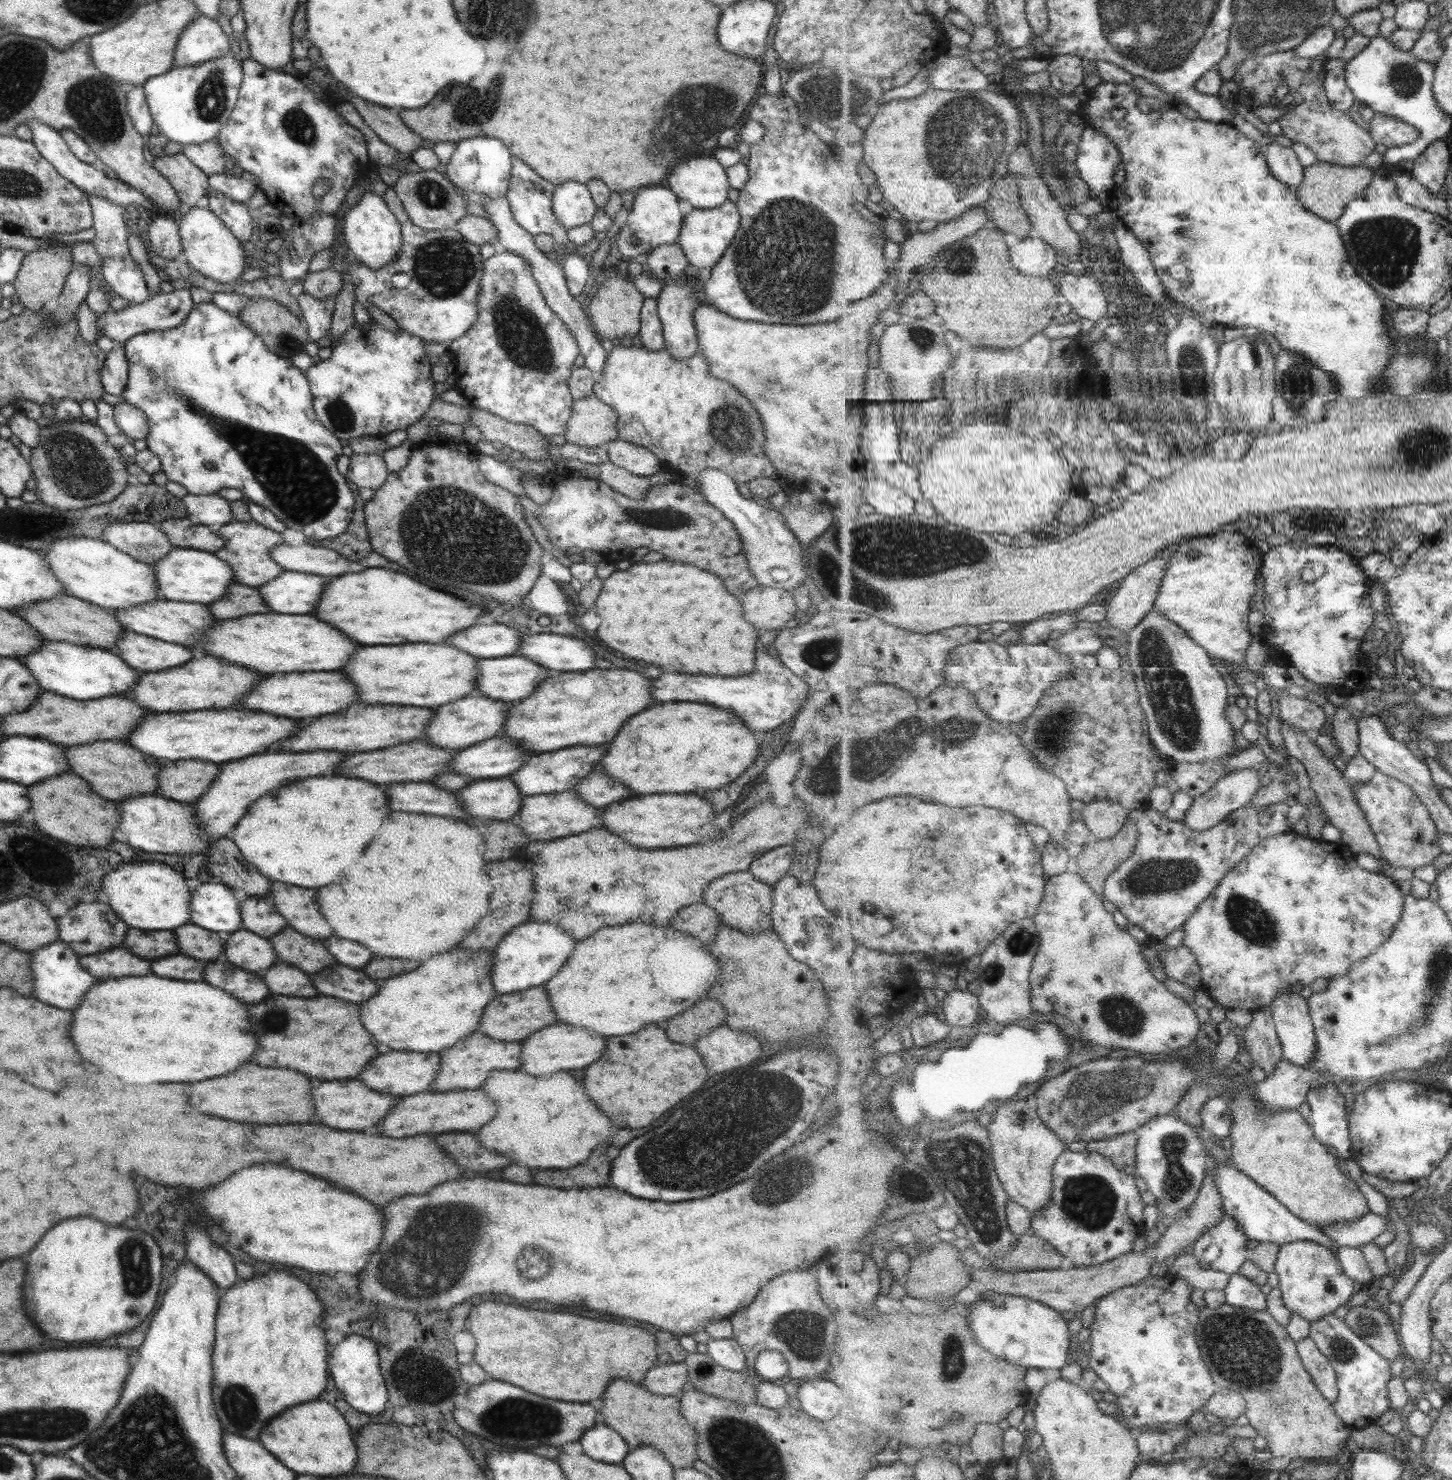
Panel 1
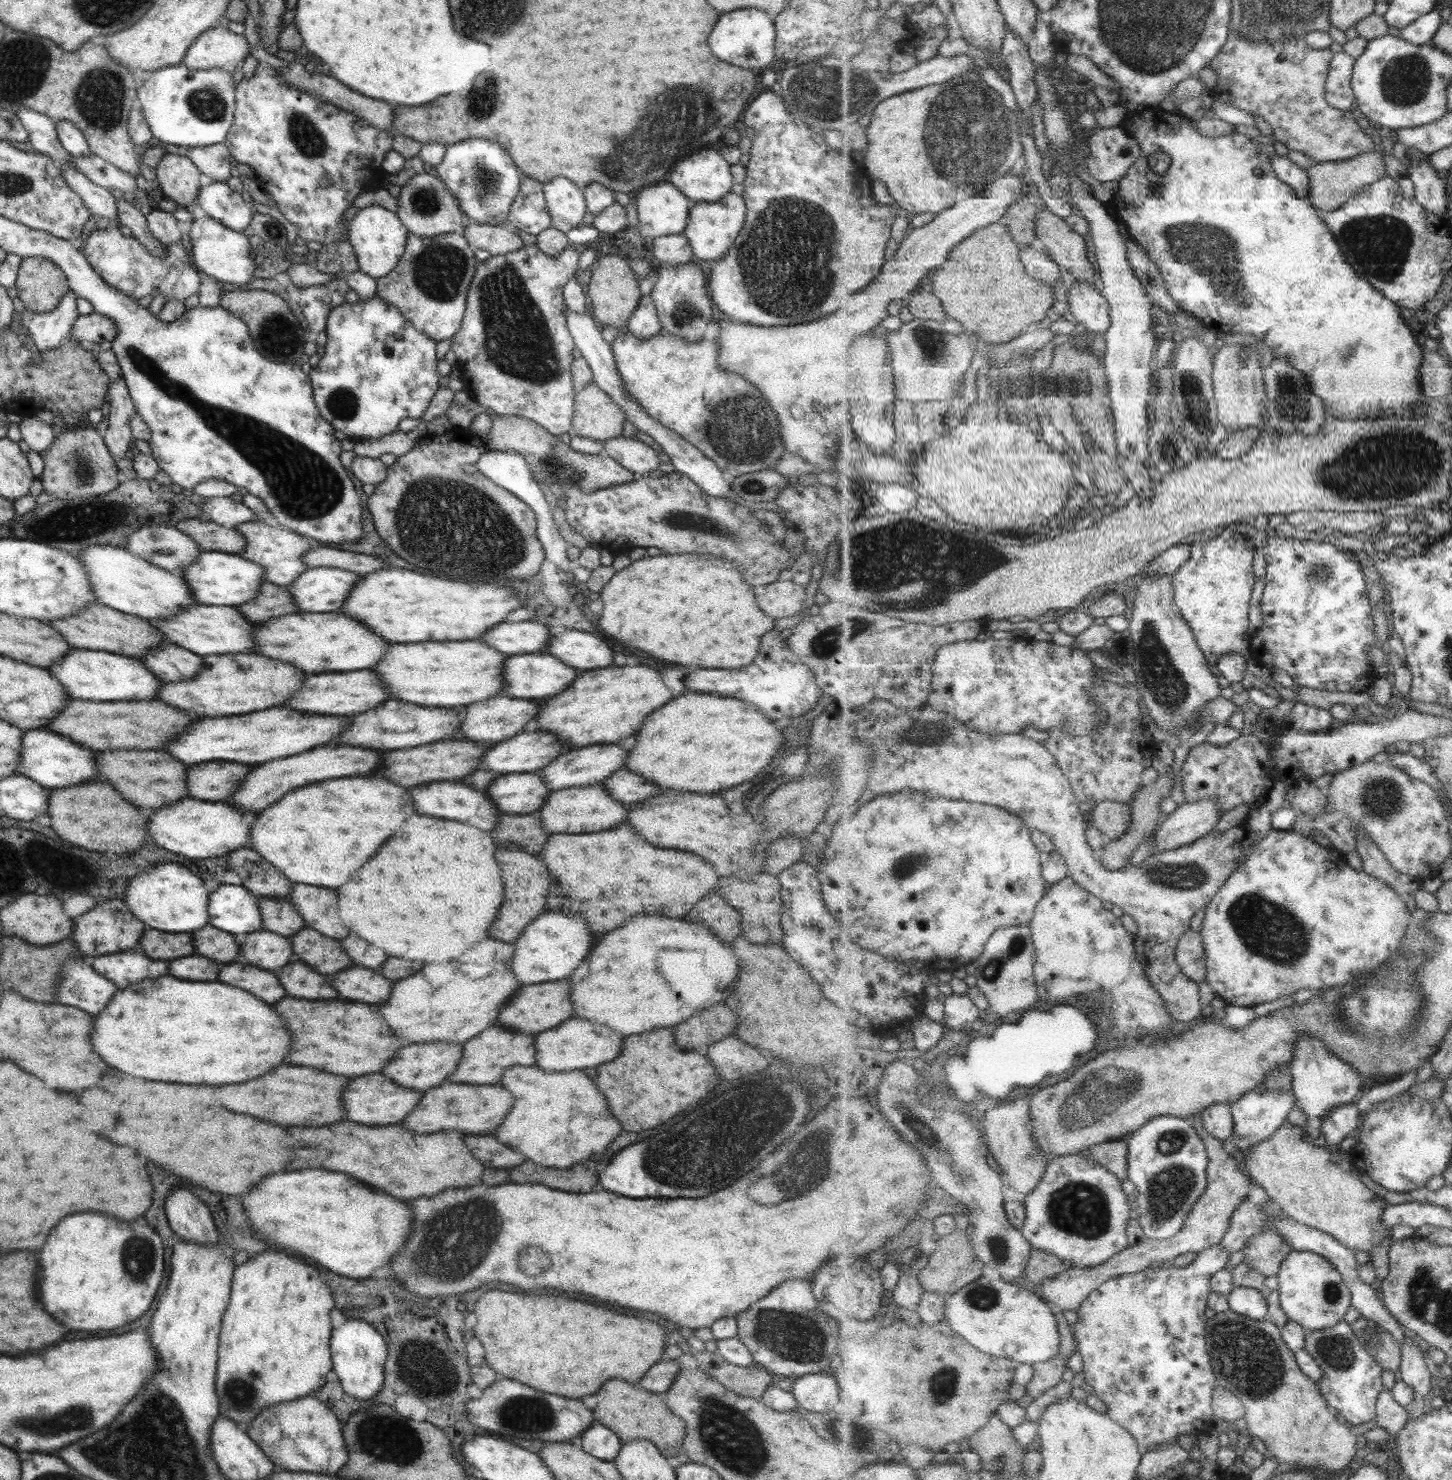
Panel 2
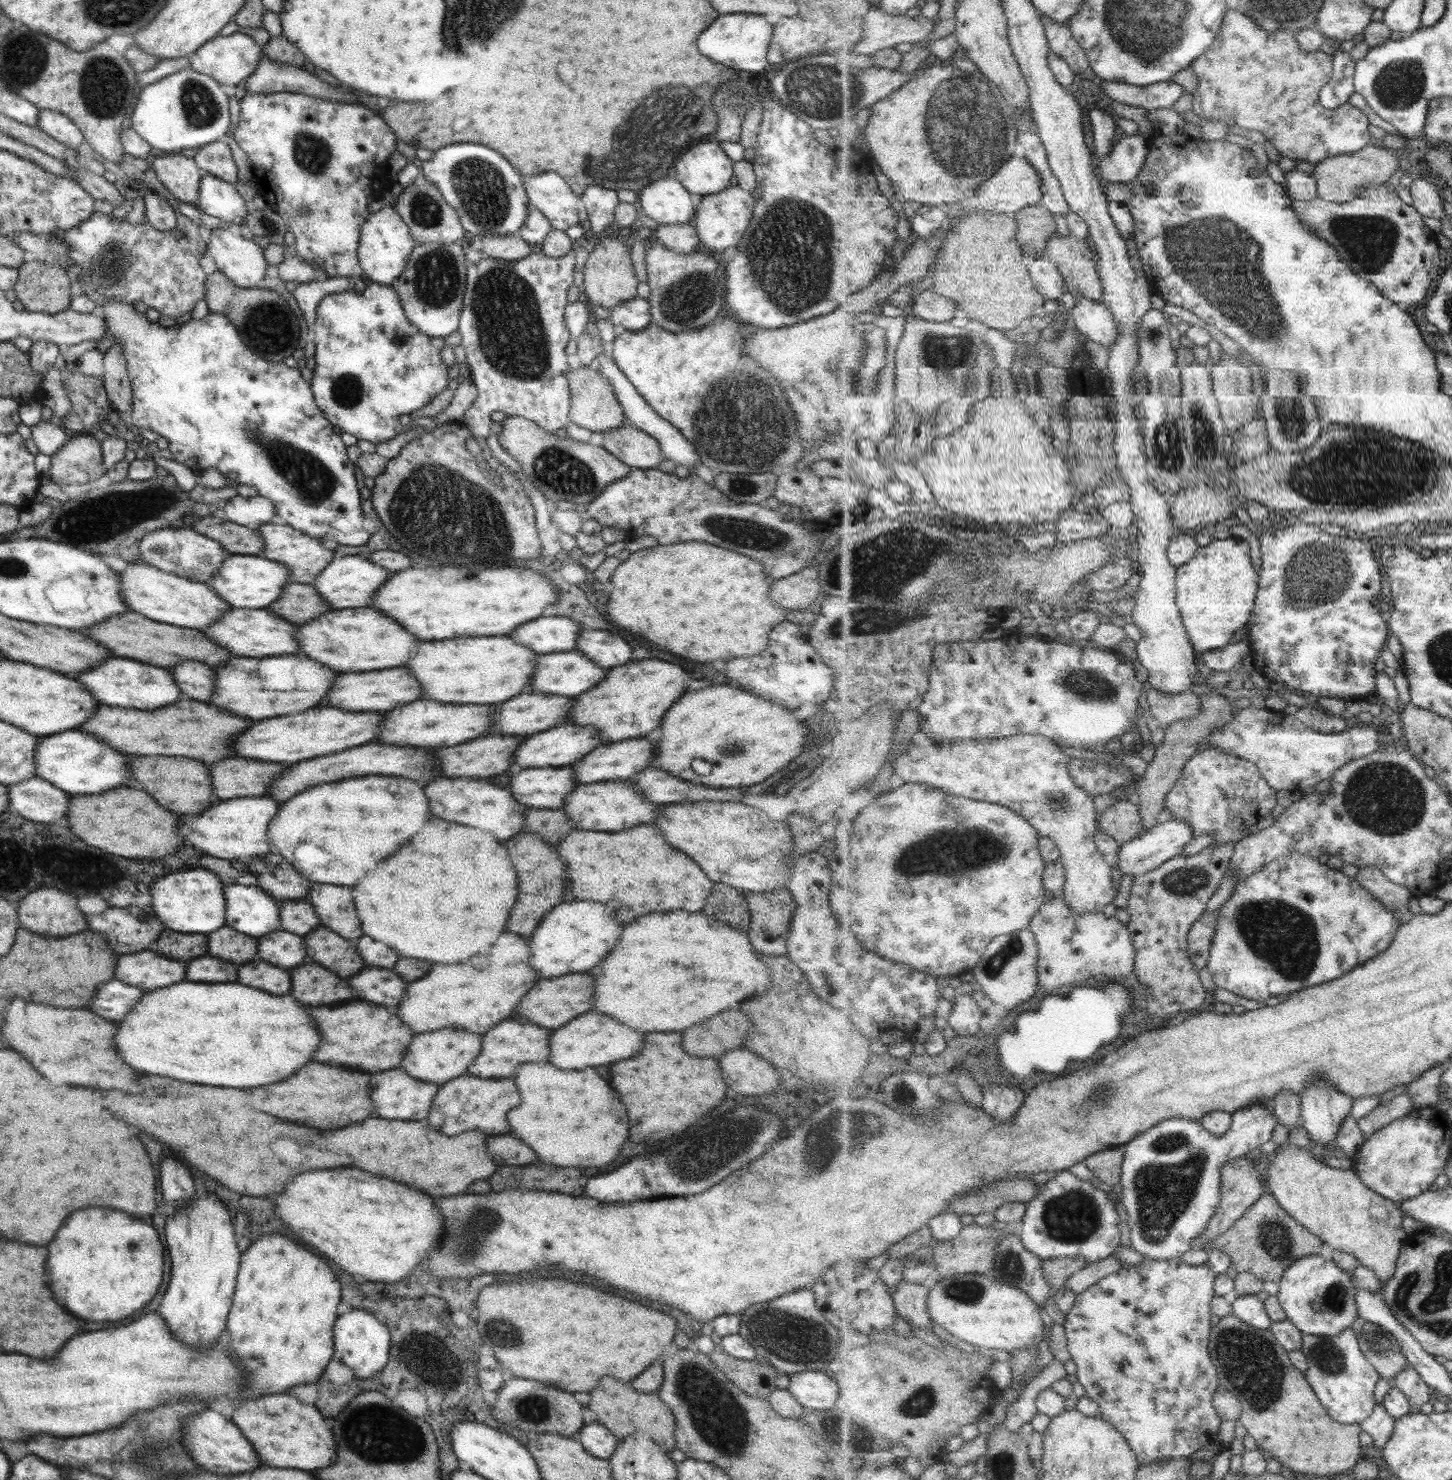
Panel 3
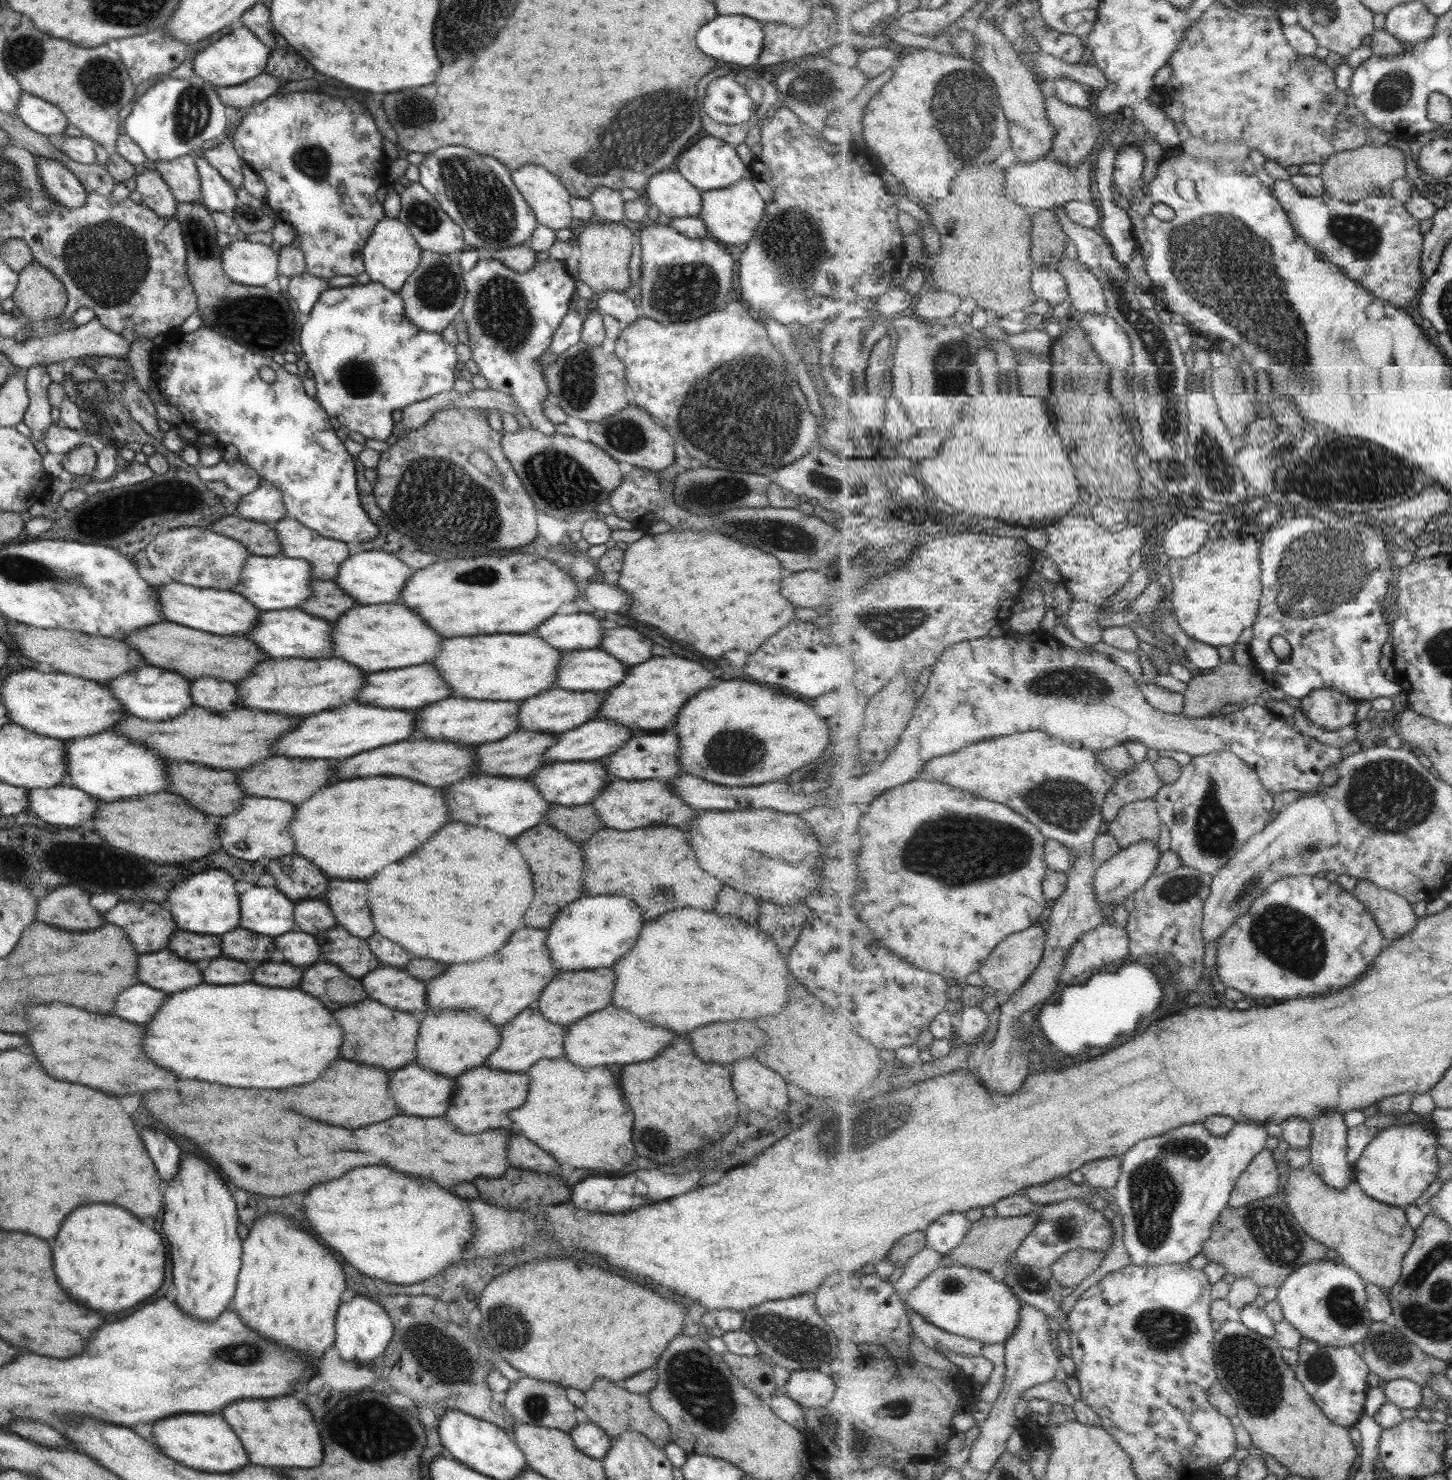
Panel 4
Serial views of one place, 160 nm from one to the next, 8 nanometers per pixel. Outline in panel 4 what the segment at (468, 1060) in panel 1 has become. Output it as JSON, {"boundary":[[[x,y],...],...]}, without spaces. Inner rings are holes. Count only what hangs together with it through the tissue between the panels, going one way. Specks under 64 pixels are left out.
{"boundary":[[[535,1007],[523,1010],[506,1022],[501,1028],[500,1043],[483,1063],[485,1068],[497,1069],[512,1073],[525,1073],[537,1060],[541,1058],[557,1058],[564,1056],[564,1032],[565,1027],[559,1024],[551,1024]]]}

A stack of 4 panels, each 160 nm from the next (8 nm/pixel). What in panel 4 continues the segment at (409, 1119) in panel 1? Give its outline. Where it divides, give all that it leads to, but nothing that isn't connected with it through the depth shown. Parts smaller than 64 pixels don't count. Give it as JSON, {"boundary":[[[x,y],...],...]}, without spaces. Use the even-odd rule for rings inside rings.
{"boundary":[[[480,1065],[462,1072],[456,1079],[457,1088],[451,1100],[445,1120],[451,1122],[461,1134],[477,1134],[489,1128],[507,1128],[503,1114],[519,1108],[527,1096],[527,1076],[525,1073],[505,1072]]]}

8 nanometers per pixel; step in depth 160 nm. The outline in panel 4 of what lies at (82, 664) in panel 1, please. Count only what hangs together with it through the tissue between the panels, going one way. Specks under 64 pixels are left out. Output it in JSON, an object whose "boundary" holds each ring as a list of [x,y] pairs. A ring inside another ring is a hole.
{"boundary":[[[147,664],[141,665],[135,672],[111,680],[111,694],[119,700],[123,710],[127,706],[127,715],[131,714],[151,722],[175,718],[194,704],[190,695],[190,681],[174,672]]]}

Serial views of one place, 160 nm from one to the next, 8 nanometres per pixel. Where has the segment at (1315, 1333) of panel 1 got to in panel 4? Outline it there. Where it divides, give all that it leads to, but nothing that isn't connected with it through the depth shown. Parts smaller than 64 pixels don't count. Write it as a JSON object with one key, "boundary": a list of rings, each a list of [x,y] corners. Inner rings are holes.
{"boundary":[[[1303,1337],[1298,1351],[1300,1357],[1295,1366],[1296,1374],[1303,1386],[1306,1386],[1307,1392],[1333,1422],[1355,1426],[1366,1412],[1370,1388],[1367,1377],[1372,1370],[1366,1359],[1352,1346],[1321,1346],[1307,1337]]]}

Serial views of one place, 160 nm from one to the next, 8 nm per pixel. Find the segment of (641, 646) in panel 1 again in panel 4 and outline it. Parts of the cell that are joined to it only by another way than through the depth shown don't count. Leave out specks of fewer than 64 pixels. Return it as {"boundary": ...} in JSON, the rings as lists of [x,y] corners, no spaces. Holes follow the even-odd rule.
{"boundary":[[[670,530],[661,535],[645,535],[628,544],[628,549],[623,552],[616,588],[631,596],[631,606],[624,611],[626,616],[651,624],[667,638],[689,644],[693,650],[715,658],[727,650],[745,650],[751,654],[766,638],[791,622],[794,606],[779,593],[779,578],[783,578],[781,570],[783,568],[775,558],[725,538],[719,532]]]}

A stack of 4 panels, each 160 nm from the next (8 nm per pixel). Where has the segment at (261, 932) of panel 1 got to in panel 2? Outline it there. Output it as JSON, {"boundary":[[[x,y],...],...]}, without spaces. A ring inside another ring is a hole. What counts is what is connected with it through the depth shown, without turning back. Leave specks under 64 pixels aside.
{"boundary":[[[257,898],[262,928],[282,937],[291,937],[306,926],[295,908],[284,898]]]}

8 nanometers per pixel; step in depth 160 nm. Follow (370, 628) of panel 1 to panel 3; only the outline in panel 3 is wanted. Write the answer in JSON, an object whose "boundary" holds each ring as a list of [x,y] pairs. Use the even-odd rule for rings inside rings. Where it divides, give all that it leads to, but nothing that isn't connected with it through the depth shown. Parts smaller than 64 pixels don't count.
{"boundary":[[[471,566],[471,568],[406,568],[395,571],[389,575],[383,587],[372,598],[373,607],[380,613],[393,616],[401,626],[405,626],[411,634],[419,640],[445,640],[457,636],[505,636],[515,626],[541,617],[543,612],[557,600],[557,590],[551,584],[549,572],[537,572],[532,569],[519,570],[519,568],[489,568],[489,566]]]}

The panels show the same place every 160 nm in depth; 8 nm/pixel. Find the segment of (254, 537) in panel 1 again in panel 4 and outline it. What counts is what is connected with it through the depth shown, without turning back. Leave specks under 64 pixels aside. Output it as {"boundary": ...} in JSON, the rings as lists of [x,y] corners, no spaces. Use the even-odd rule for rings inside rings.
{"boundary":[[[284,518],[275,523],[274,527],[277,542],[279,542],[279,555],[285,558],[299,558],[307,561],[311,567],[312,580],[332,580],[336,577],[341,563],[347,559],[351,553],[351,546],[338,542],[337,540],[330,540],[329,538],[322,538],[319,534],[309,530],[299,524],[295,520]]]}

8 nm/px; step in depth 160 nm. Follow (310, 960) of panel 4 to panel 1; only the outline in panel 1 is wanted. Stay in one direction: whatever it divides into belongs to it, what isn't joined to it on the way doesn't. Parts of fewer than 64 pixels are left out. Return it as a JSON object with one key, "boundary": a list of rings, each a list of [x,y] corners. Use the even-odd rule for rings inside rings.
{"boundary":[[[243,928],[226,935],[222,959],[256,974],[271,968],[278,961],[269,939]]]}

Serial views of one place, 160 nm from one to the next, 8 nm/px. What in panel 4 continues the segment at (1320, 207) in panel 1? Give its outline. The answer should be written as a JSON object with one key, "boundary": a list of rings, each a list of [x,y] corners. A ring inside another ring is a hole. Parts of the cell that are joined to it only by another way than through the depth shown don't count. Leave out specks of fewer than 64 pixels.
{"boundary":[[[1369,143],[1361,149],[1332,154],[1323,164],[1323,175],[1320,178],[1327,194],[1345,202],[1357,202],[1371,196],[1391,194],[1393,183],[1407,178],[1405,160],[1403,150],[1399,148]]]}

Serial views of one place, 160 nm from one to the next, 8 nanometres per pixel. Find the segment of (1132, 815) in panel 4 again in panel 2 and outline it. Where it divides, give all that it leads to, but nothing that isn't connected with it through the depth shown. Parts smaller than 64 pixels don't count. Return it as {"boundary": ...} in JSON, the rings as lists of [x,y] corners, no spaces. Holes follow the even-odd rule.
{"boundary":[[[1103,801],[1095,804],[1089,823],[1102,830],[1108,840],[1114,840],[1127,832],[1132,820],[1131,805],[1117,801]]]}

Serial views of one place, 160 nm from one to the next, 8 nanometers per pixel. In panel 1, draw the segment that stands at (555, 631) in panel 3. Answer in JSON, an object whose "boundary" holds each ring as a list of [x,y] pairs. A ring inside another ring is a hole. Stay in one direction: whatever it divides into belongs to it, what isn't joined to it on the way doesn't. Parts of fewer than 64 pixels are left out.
{"boundary":[[[496,622],[489,625],[470,625],[467,630],[454,632],[445,643],[479,660],[516,655],[521,637],[523,636],[517,629]]]}

